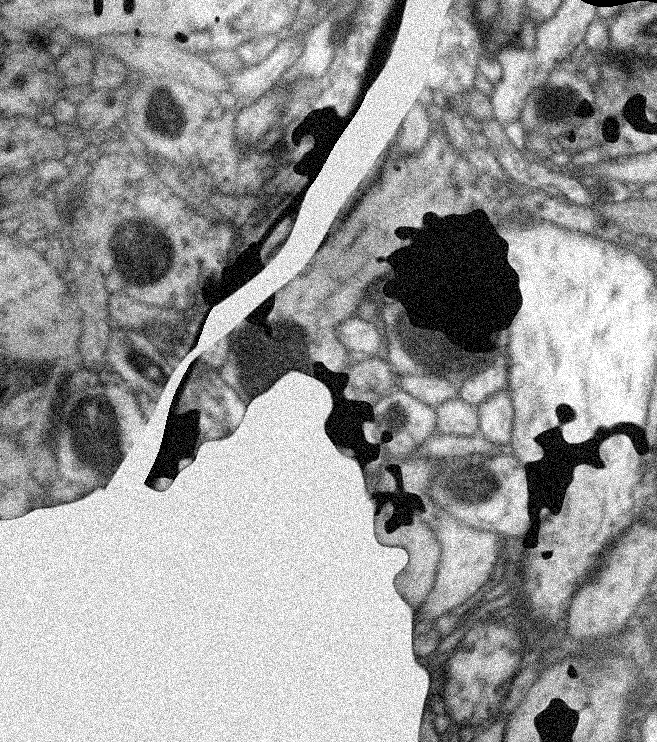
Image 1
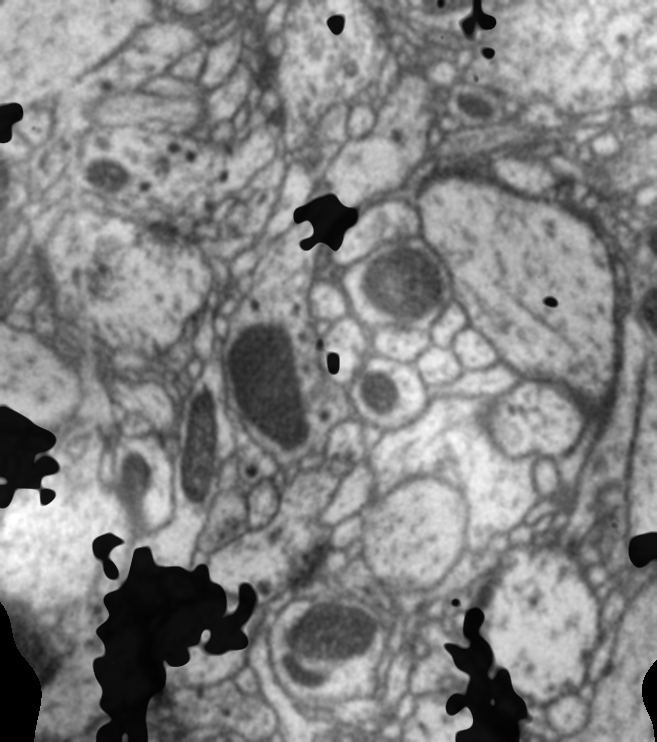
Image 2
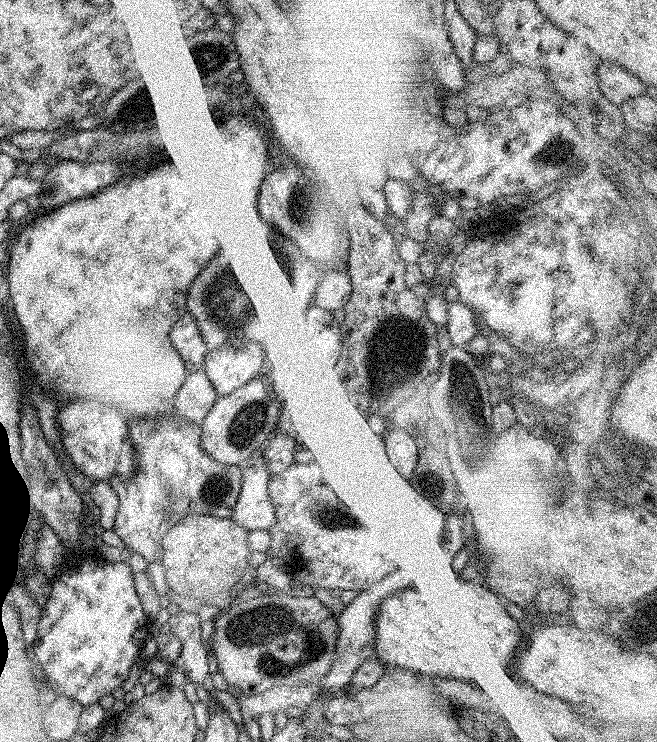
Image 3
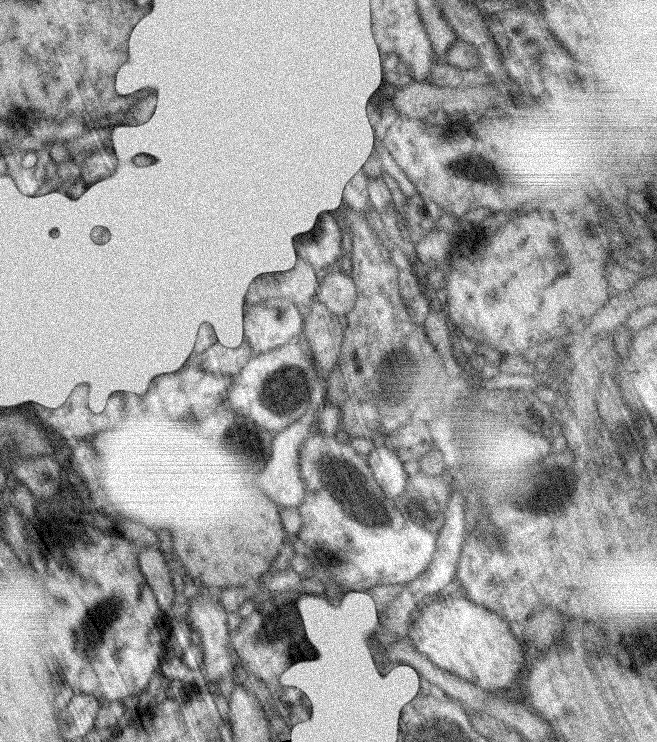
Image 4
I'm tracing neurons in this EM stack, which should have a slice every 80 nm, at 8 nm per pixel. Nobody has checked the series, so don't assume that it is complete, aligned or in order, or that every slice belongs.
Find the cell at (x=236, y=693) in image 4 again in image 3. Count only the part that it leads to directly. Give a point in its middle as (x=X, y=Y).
(x=219, y=737)

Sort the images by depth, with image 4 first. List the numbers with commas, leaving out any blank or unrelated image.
4, 3, 2, 1

